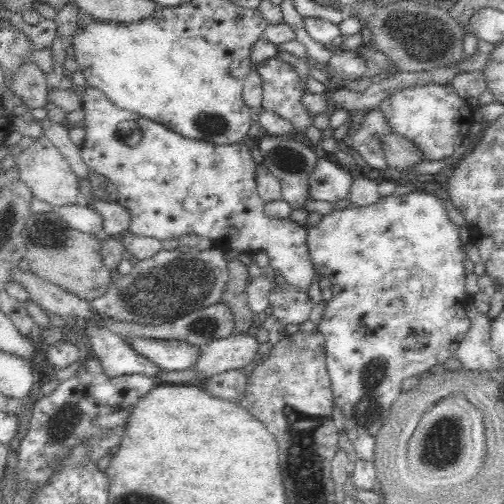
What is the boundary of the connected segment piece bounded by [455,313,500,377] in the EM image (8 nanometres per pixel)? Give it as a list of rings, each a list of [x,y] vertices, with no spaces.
[[[478,313],[456,351],[455,356],[472,377],[478,371],[490,372],[500,368],[500,358],[490,346],[490,328],[488,316]]]

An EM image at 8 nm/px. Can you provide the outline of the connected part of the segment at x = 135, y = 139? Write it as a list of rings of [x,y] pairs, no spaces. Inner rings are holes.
[[[84,87],[82,93],[82,105],[84,112],[84,126],[82,129],[85,130],[85,135],[83,142],[80,147],[80,156],[81,159],[87,164],[87,167],[106,177],[118,191],[117,201],[122,204],[128,211],[130,211],[130,226],[128,226],[128,234],[138,235],[142,237],[152,237],[157,240],[168,240],[172,238],[180,238],[184,235],[198,235],[202,238],[210,239],[214,246],[217,246],[222,251],[232,250],[233,247],[240,248],[242,251],[248,253],[249,251],[259,252],[264,251],[268,255],[269,265],[273,268],[280,270],[281,274],[285,278],[287,285],[292,285],[298,290],[308,293],[310,287],[312,286],[312,281],[318,279],[318,274],[314,270],[313,262],[311,261],[309,255],[309,246],[307,245],[307,229],[305,226],[298,225],[297,223],[291,222],[288,218],[282,220],[274,220],[269,218],[264,213],[264,204],[265,202],[259,196],[257,191],[257,180],[256,180],[256,163],[252,158],[251,150],[248,149],[248,146],[244,142],[229,144],[229,145],[218,145],[212,144],[204,140],[194,140],[184,138],[182,135],[179,135],[177,132],[171,131],[167,126],[163,124],[158,124],[153,120],[144,118],[136,113],[128,112],[123,108],[118,108],[101,90],[92,87]]]

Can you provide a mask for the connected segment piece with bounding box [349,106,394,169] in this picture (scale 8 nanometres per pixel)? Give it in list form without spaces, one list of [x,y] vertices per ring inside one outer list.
[[[379,106],[370,108],[363,114],[358,128],[351,130],[349,134],[353,138],[353,149],[372,168],[386,168],[388,162],[383,151],[384,148],[382,148],[382,141],[385,136],[394,132]]]

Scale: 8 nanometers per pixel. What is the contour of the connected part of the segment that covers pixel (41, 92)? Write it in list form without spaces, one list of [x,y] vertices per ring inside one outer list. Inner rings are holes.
[[[34,63],[24,64],[16,72],[11,88],[16,96],[22,98],[23,104],[30,109],[45,107],[49,101],[47,74],[40,71]]]

